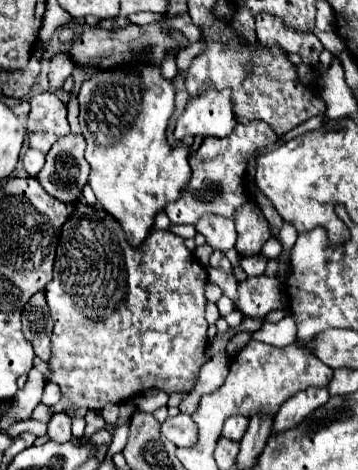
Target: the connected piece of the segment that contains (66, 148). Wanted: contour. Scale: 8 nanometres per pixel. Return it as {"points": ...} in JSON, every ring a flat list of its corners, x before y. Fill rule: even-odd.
{"points":[[81,135,61,137,47,153,45,167,35,175,51,197,75,205,83,197,89,165,83,157,85,139]]}

